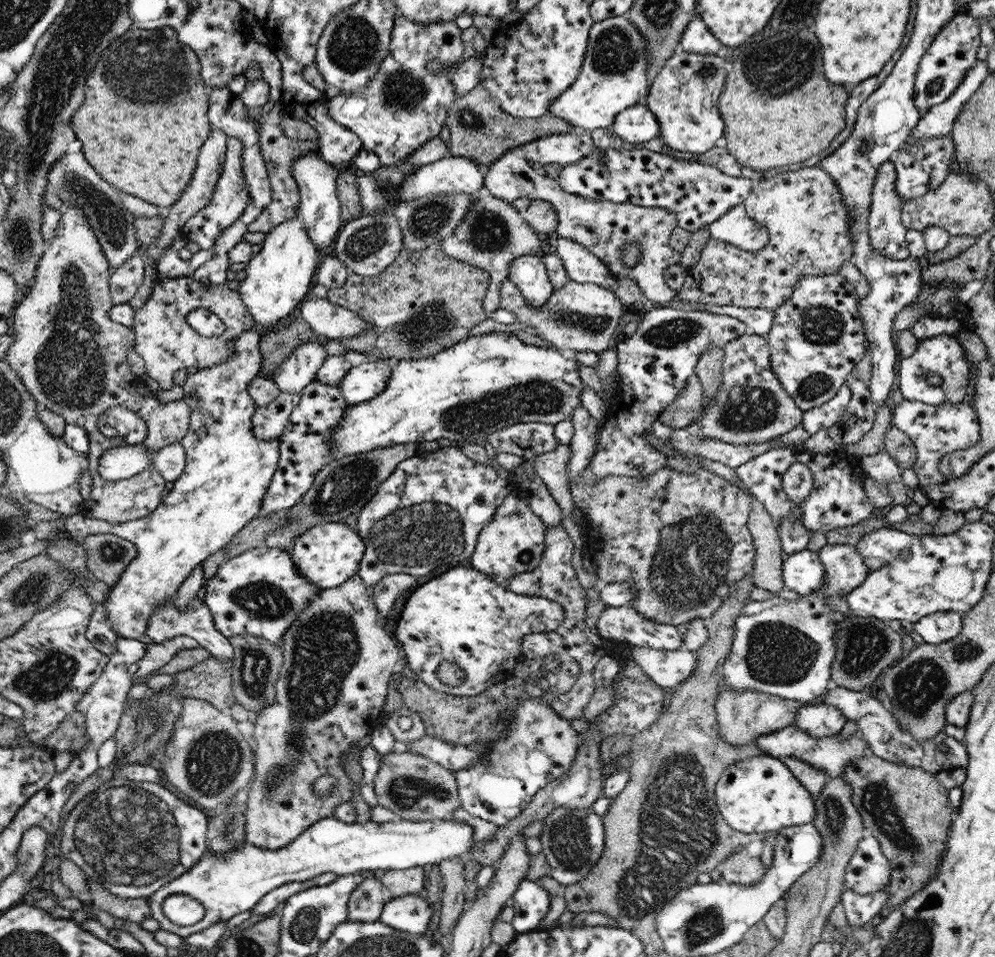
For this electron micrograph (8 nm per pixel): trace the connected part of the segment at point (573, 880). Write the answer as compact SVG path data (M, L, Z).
M557 807L544 818L538 838L541 852L549 863L548 875L560 884L576 884L590 873L602 857L605 847L603 817L594 814L590 809Z

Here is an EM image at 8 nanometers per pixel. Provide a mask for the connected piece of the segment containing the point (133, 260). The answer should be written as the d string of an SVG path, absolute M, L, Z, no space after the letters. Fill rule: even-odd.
M141 253L134 254L123 266L112 271L109 290L113 307L127 304L144 282L145 260Z

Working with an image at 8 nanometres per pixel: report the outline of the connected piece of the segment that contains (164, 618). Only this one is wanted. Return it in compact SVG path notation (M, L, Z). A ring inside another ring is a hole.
M198 594L194 599L190 599L190 603L186 605L184 611L178 611L176 605L174 605L175 595L172 595L170 599L166 599L164 605L156 607L150 617L148 617L148 625L146 625L146 637L145 640L158 643L164 642L174 638L175 636L190 636L197 640L200 647L204 647L210 651L211 655L222 661L233 661L235 652L232 643L229 641L229 637L224 636L214 625L214 619L212 613L208 608L208 605L203 600L203 596Z

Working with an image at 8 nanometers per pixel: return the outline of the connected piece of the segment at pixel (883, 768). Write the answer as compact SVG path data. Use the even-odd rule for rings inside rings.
M874 756L857 758L853 763L846 764L843 778L852 788L852 801L862 817L865 832L878 840L882 853L890 862L891 881L888 886L890 895L885 906L898 907L914 893L926 888L926 884L930 884L930 880L934 880L936 873L939 873L943 857L947 852L948 832L956 812L949 802L949 790L939 782L938 776L930 772L893 764Z

